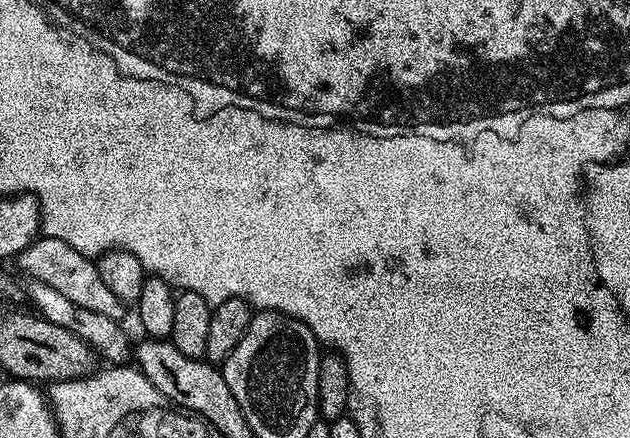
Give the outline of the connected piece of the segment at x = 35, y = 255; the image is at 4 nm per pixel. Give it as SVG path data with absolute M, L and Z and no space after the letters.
M39 237L19 252L16 262L19 269L27 275L27 280L48 285L48 289L56 289L56 293L68 297L68 301L78 307L92 309L92 313L104 313L104 317L125 320L127 304L122 303L120 297L116 297L116 293L108 289L108 285L104 285L97 262L93 258L76 253L72 245L59 239Z

